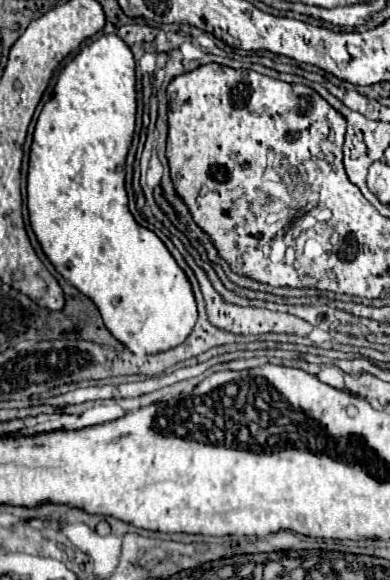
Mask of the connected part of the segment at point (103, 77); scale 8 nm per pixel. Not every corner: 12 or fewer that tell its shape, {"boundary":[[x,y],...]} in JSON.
{"boundary":[[102,35],[30,147],[30,225],[136,355],[192,285],[128,209],[136,61]]}

